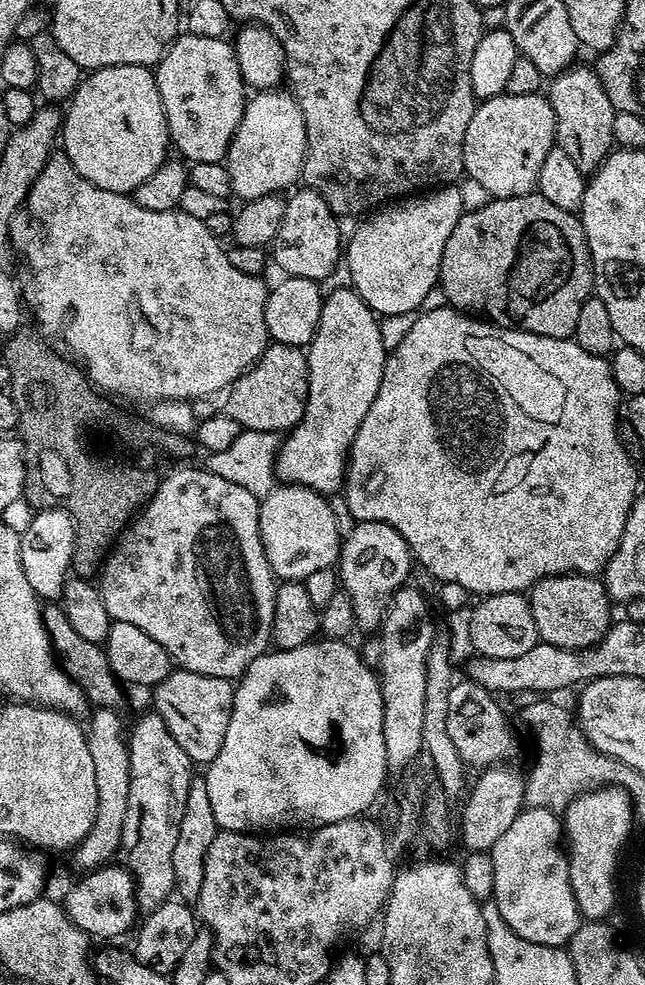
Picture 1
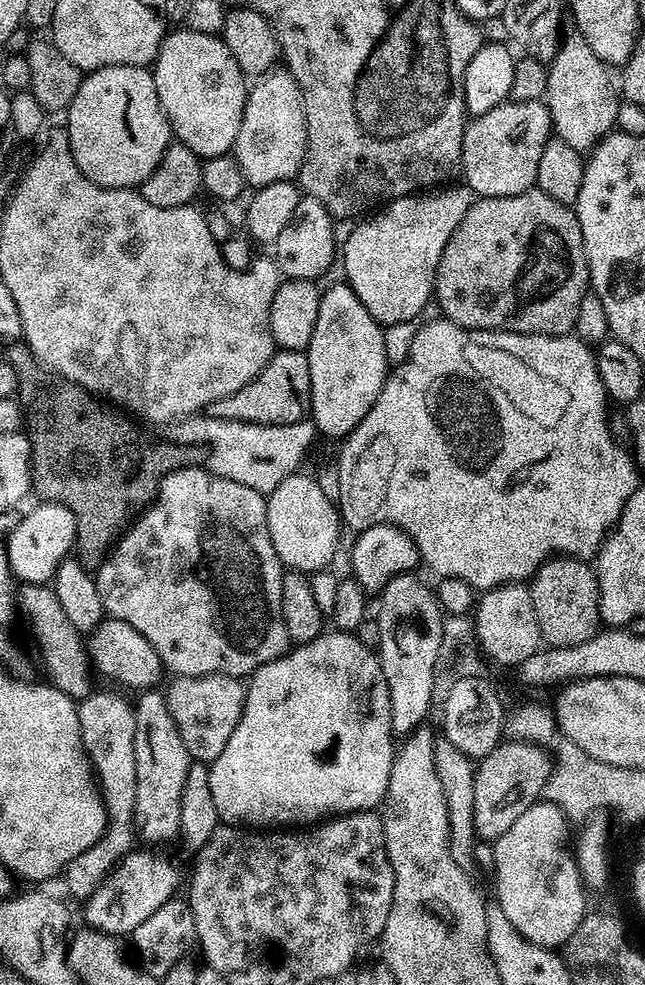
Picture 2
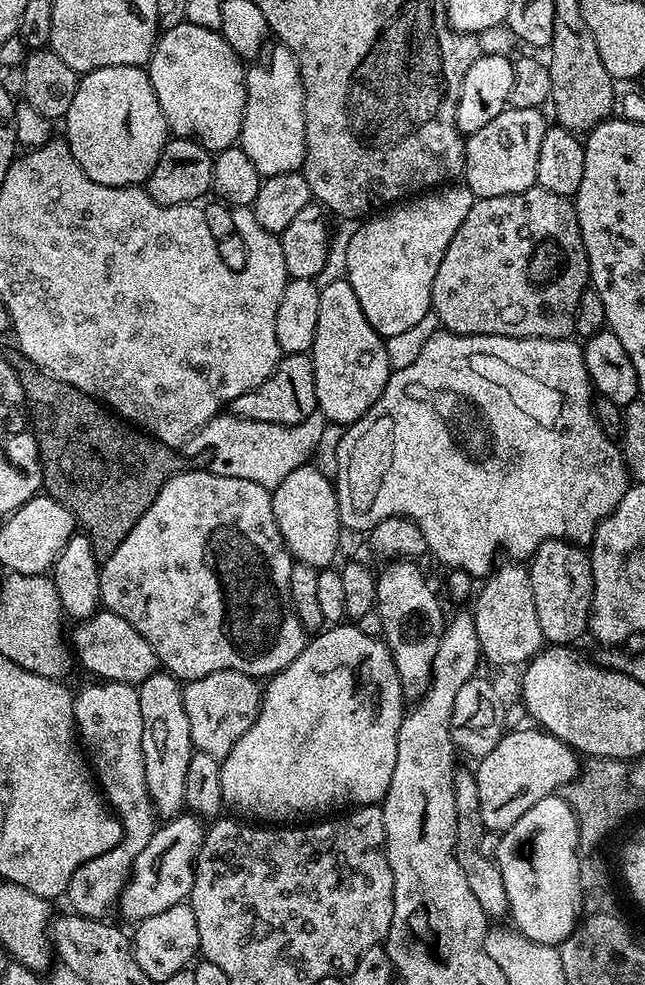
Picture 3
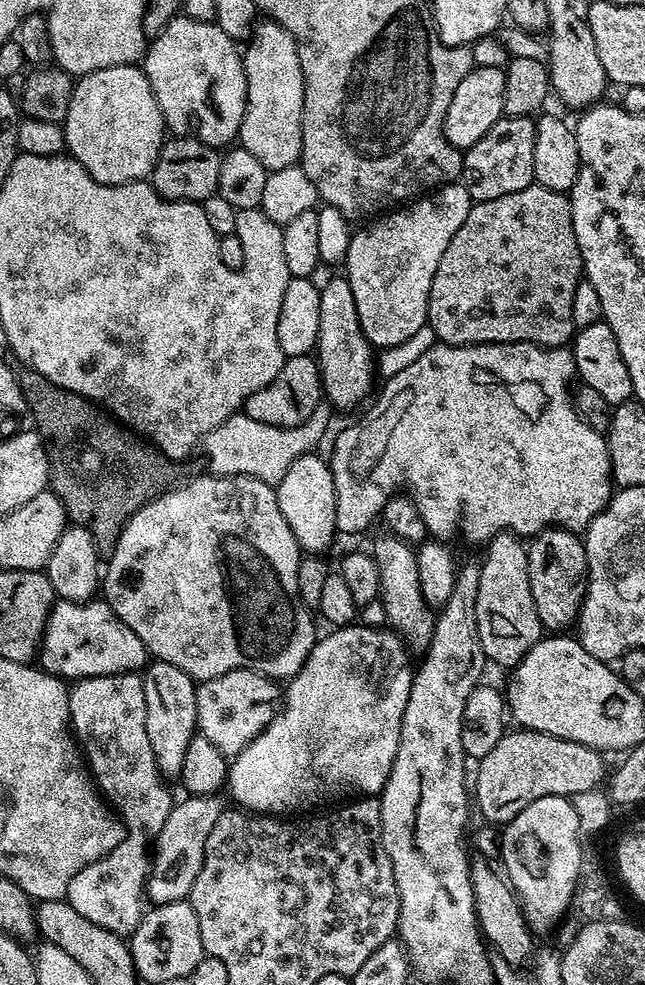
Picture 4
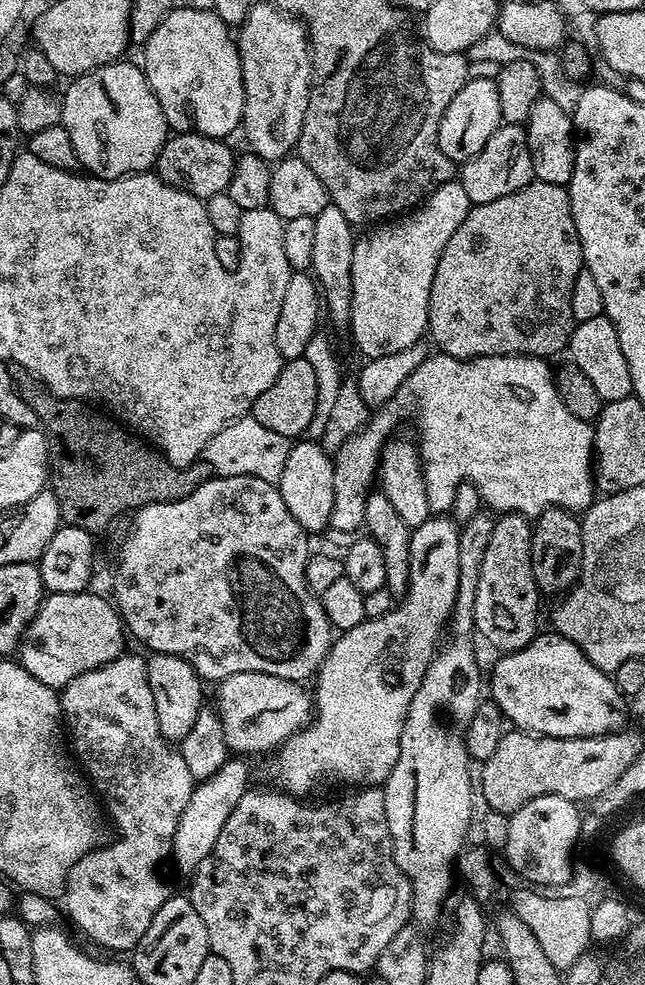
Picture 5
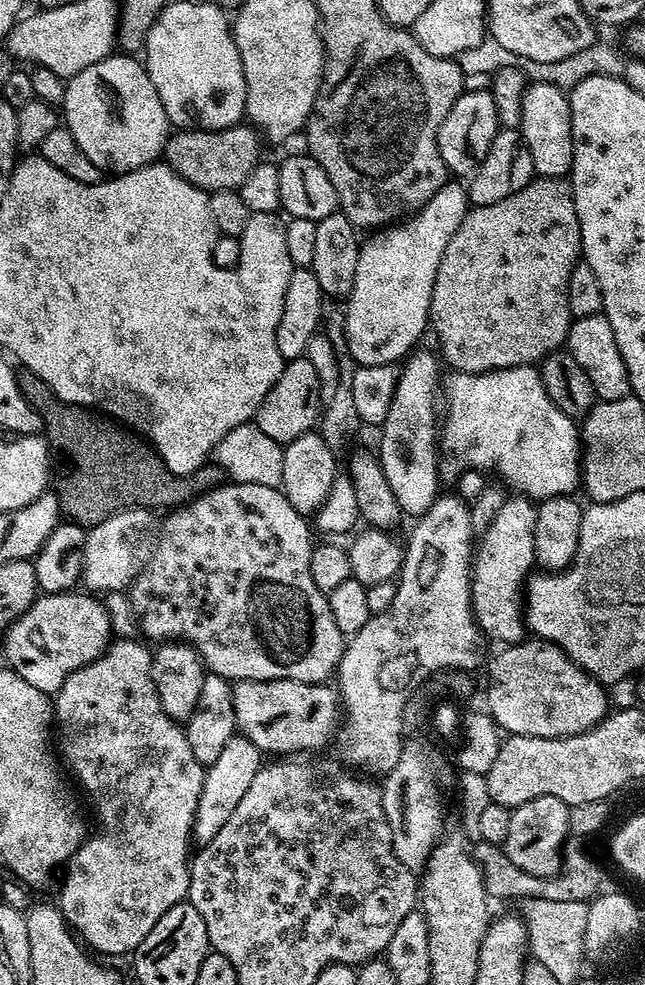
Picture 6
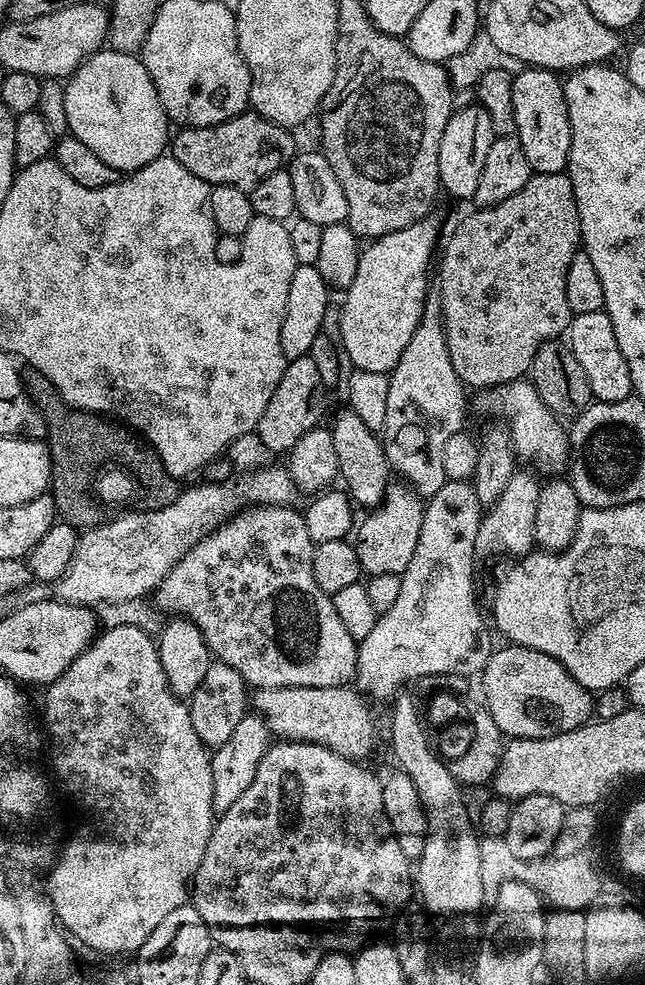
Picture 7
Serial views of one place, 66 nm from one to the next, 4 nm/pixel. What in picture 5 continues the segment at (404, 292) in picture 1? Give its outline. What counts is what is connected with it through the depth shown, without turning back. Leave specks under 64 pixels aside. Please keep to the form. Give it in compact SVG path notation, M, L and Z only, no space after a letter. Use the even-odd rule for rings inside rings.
M459 179L447 180L427 200L407 214L369 227L354 246L352 263L352 340L361 357L373 360L382 354L398 354L406 346L421 343L428 327L430 286L446 242L472 208Z

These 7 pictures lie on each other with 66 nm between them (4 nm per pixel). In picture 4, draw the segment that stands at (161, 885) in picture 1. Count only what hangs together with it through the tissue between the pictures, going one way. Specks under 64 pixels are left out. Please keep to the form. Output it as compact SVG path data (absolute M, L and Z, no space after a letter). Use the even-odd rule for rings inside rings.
M153 659L143 669L142 679L146 694L146 734L150 737L150 750L154 750L156 765L168 778L179 777L186 746L190 746L196 727L196 685L186 670L170 666L170 662Z

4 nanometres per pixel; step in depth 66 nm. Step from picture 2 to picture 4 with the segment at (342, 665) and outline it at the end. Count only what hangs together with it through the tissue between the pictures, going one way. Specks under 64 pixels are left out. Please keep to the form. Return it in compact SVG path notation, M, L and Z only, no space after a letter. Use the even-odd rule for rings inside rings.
M353 622L351 624L346 624L342 628L332 628L328 630L328 633L321 635L315 646L310 650L310 654L306 658L306 662L302 665L297 672L295 672L292 677L287 681L286 687L282 692L282 707L277 711L276 717L271 720L268 725L260 731L258 738L254 738L247 744L246 747L242 749L237 756L231 757L230 763L228 765L228 779L226 781L226 792L229 792L234 799L237 800L239 807L241 809L247 810L253 814L271 814L277 818L283 817L285 814L292 814L288 812L300 812L303 808L312 808L315 804L320 804L323 800L336 800L339 796L348 796L344 798L376 798L379 797L380 791L386 786L386 782L390 778L390 770L394 766L394 758L398 754L398 738L400 737L400 731L402 730L402 714L406 714L406 702L410 698L410 690L412 689L412 674L414 671L414 664L408 661L408 656L410 657L409 649L406 647L403 640L396 635L395 632L391 630L385 630L384 628L368 628L365 624L359 622Z

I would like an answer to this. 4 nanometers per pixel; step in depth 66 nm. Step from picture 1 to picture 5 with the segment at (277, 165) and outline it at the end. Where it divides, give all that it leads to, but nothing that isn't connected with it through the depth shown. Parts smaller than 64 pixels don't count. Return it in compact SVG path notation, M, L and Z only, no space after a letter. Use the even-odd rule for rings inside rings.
M256 2L244 23L239 25L238 47L244 83L242 133L248 139L247 147L257 156L279 162L295 149L302 134L302 118L306 118L306 102L312 85L308 33L295 16L281 12L270 2Z

